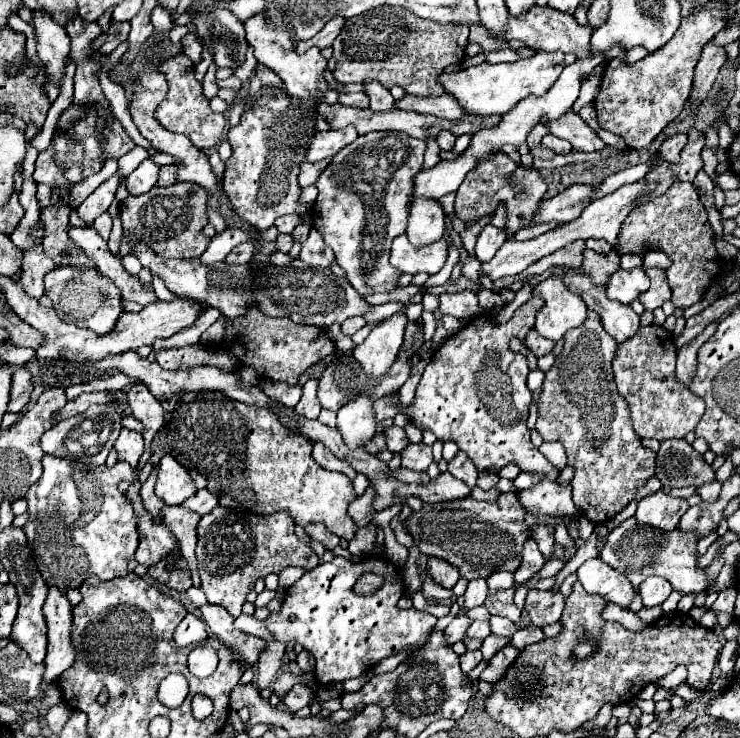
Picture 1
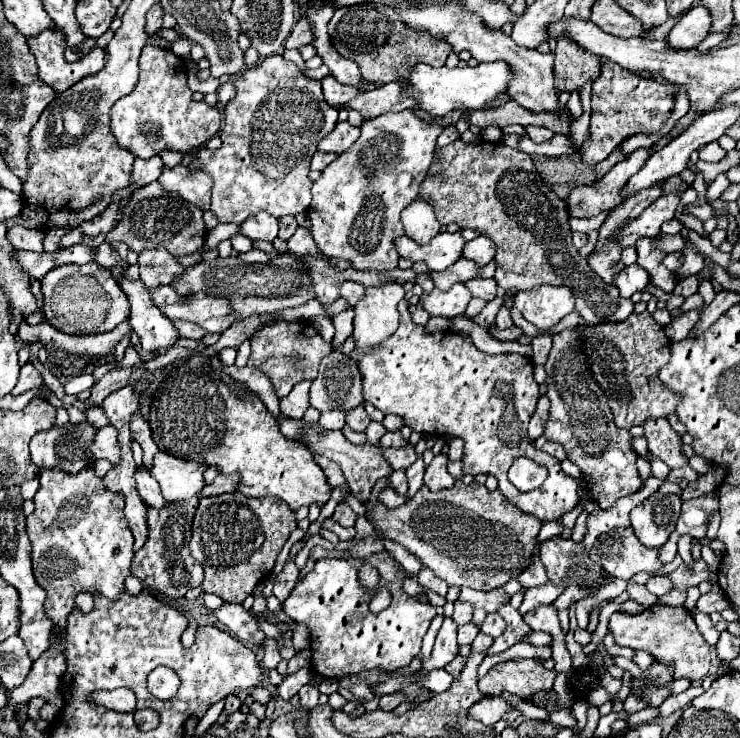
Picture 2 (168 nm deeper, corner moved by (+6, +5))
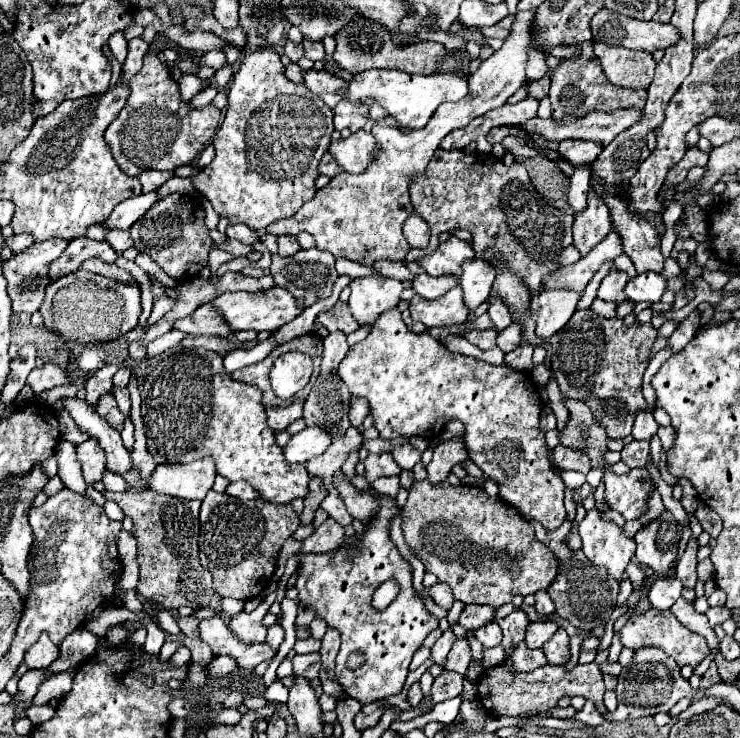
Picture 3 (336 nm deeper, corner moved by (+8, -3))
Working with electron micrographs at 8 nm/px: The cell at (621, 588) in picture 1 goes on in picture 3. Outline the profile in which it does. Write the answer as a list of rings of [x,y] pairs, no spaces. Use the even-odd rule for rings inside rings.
[[[560,627],[542,648],[549,664],[564,665],[570,658],[569,636],[565,629]]]

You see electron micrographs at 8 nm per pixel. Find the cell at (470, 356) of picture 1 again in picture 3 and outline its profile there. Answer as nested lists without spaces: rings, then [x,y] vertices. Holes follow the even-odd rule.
[[[392,308],[376,318],[372,324],[372,332],[358,344],[354,344],[348,356],[342,360],[338,368],[338,376],[348,386],[350,394],[364,396],[370,402],[370,410],[374,416],[374,426],[378,426],[380,438],[396,438],[396,436],[434,436],[438,434],[446,422],[458,418],[464,428],[464,440],[470,460],[480,466],[486,478],[494,480],[500,486],[500,498],[512,504],[516,510],[526,514],[528,518],[538,520],[546,530],[556,530],[564,518],[564,482],[554,474],[548,462],[548,450],[544,442],[544,432],[540,430],[540,412],[542,402],[540,394],[536,394],[532,378],[504,366],[494,366],[470,356],[450,352],[442,342],[434,340],[426,332],[415,334],[402,322],[400,310]]]

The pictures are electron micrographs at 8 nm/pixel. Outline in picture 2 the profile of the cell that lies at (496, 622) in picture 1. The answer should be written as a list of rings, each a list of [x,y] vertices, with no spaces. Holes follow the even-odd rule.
[[[492,612],[492,614],[488,614],[486,616],[486,620],[484,620],[484,624],[480,626],[480,630],[484,632],[484,634],[488,634],[488,636],[492,636],[492,638],[498,638],[502,632],[504,632],[504,620],[502,620],[502,616],[498,616],[498,612]]]

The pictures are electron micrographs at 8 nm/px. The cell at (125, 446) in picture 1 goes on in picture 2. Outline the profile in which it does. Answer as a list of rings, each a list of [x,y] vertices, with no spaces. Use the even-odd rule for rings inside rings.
[[[112,424],[100,428],[90,450],[92,450],[92,456],[96,454],[96,460],[106,458],[112,464],[118,464],[122,460],[122,452],[120,452],[120,444],[118,444],[118,430]]]

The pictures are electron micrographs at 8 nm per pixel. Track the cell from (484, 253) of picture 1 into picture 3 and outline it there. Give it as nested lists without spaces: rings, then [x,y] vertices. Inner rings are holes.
[[[470,260],[464,264],[464,272],[460,276],[460,286],[464,290],[464,304],[470,312],[474,312],[482,302],[488,300],[492,288],[492,264],[486,260]]]

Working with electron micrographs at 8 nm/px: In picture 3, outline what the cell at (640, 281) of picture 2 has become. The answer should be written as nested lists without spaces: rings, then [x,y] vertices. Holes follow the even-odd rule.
[[[644,272],[636,278],[632,278],[626,286],[626,296],[638,304],[638,302],[660,302],[662,294],[666,290],[666,278],[656,274],[656,272]]]

